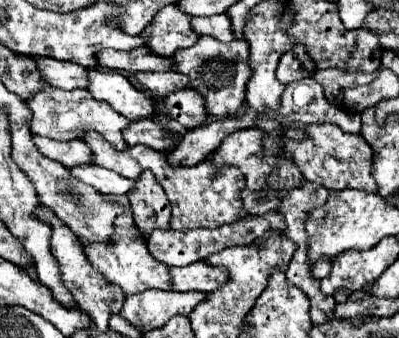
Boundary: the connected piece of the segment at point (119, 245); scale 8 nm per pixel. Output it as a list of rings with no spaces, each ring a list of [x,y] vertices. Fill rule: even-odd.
[[[127,211],[127,213],[123,213],[123,215],[119,215],[115,219],[115,229],[117,229],[117,233],[113,235],[113,239],[109,243],[83,245],[91,265],[97,271],[101,271],[107,281],[119,285],[125,295],[133,295],[137,291],[145,291],[145,289],[153,289],[153,287],[155,289],[163,289],[163,291],[171,291],[171,287],[169,287],[169,283],[171,283],[169,267],[165,263],[157,263],[157,259],[153,259],[149,255],[147,243],[141,237],[139,229],[137,229],[137,235],[131,233],[131,231],[135,231],[135,223],[133,223],[133,217],[131,217],[131,211]]]

